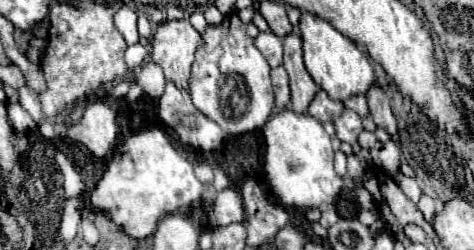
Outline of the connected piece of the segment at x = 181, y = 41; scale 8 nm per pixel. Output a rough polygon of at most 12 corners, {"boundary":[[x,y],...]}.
{"boundary":[[189,20],[159,24],[151,58],[189,88],[201,34]]}

